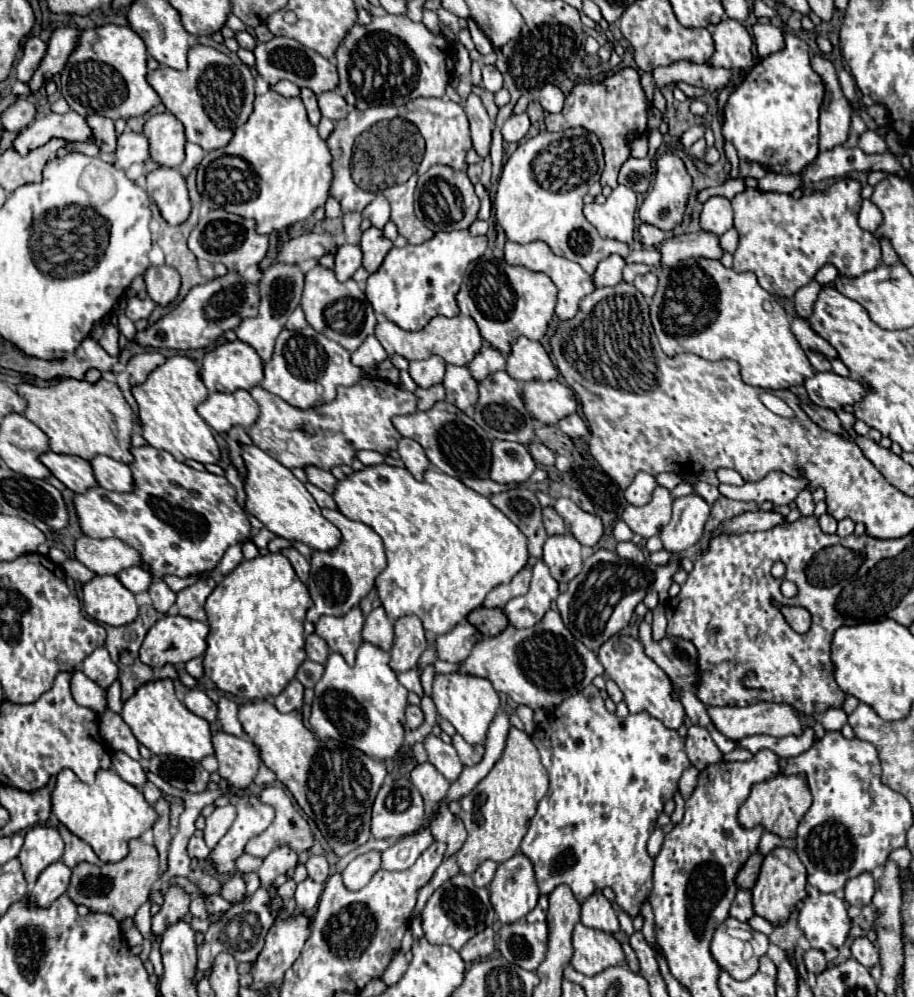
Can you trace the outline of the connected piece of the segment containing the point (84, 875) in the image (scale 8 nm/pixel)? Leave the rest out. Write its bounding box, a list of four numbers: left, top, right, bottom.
[67,838,159,922]

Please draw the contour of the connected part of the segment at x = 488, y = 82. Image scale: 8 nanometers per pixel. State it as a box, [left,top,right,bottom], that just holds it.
[483,66,503,92]

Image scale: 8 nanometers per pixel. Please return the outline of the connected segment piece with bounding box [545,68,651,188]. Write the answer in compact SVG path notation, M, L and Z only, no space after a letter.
M623 68L617 74L605 78L599 84L577 84L565 100L565 106L557 114L547 114L545 124L551 132L561 132L567 128L583 126L589 132L595 132L603 144L605 170L601 176L601 186L617 186L617 174L621 164L629 158L629 142L643 134L647 128L647 110L649 102L639 84L639 74L633 68Z

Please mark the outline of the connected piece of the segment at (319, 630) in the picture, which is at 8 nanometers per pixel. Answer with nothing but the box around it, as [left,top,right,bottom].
[315,606,365,664]

